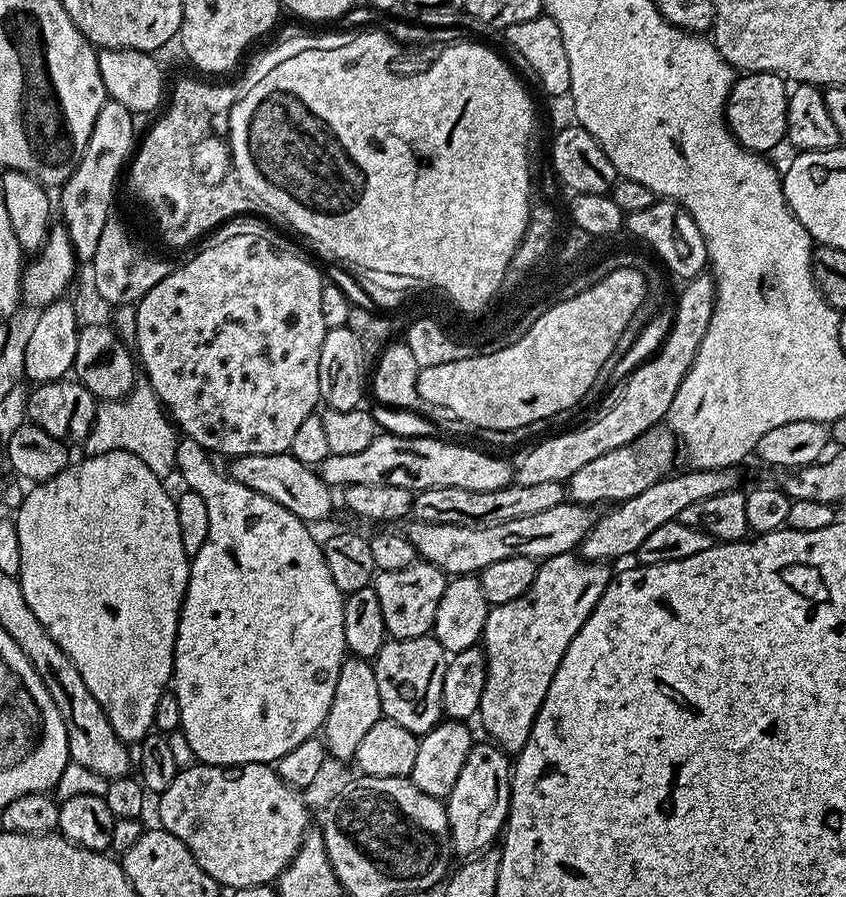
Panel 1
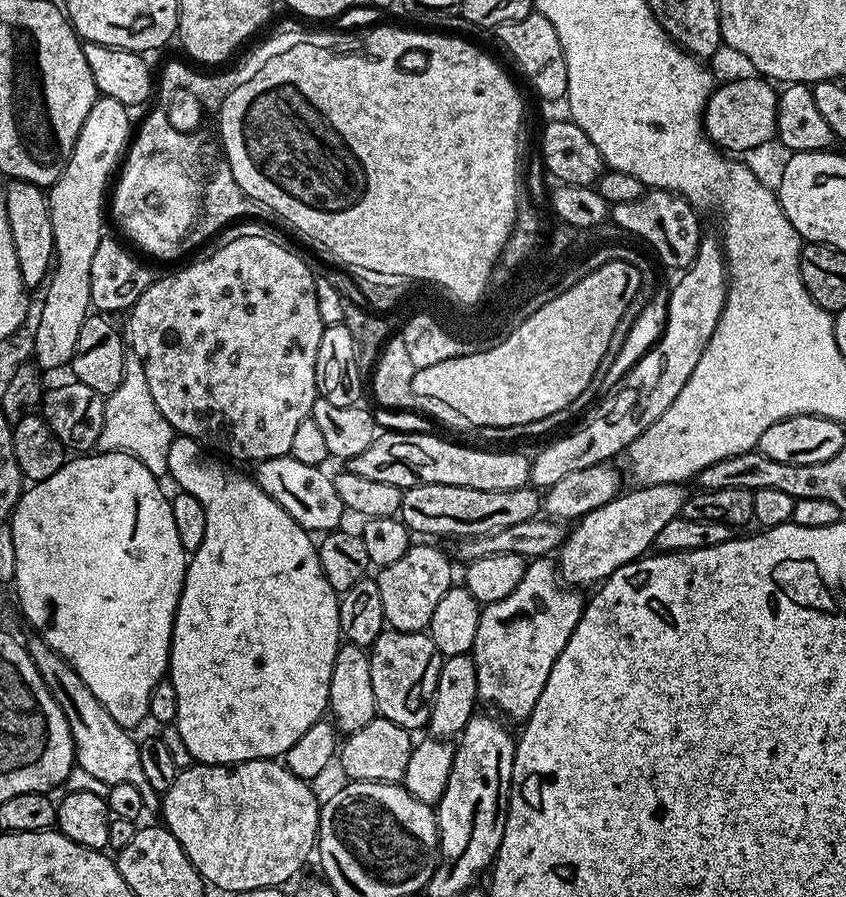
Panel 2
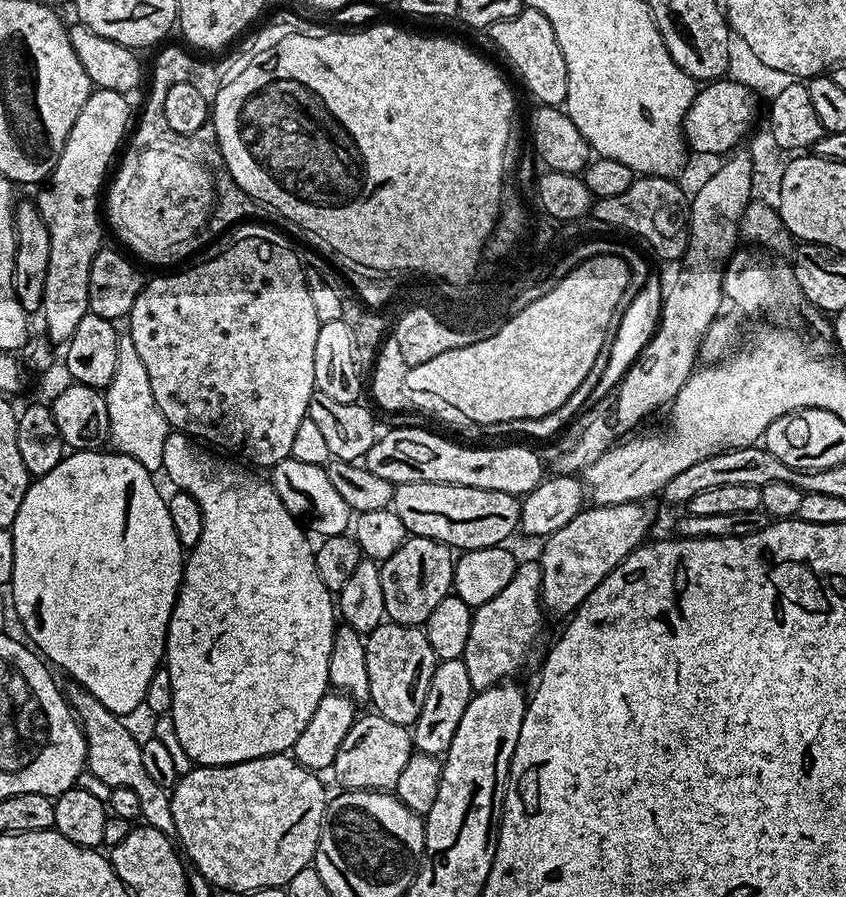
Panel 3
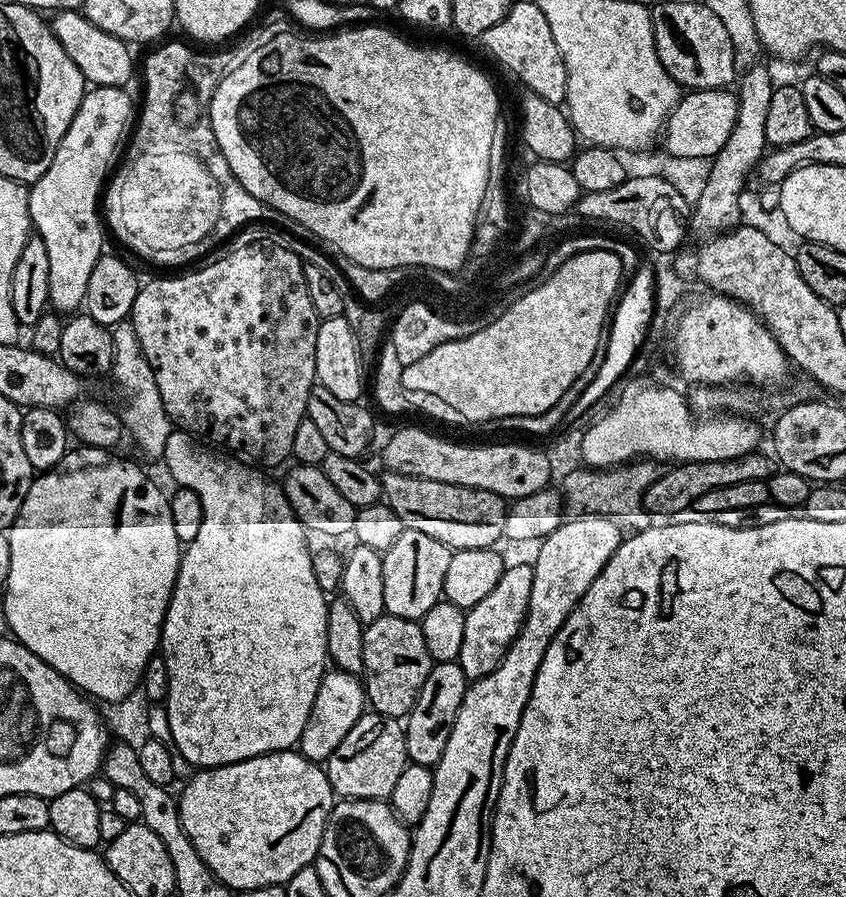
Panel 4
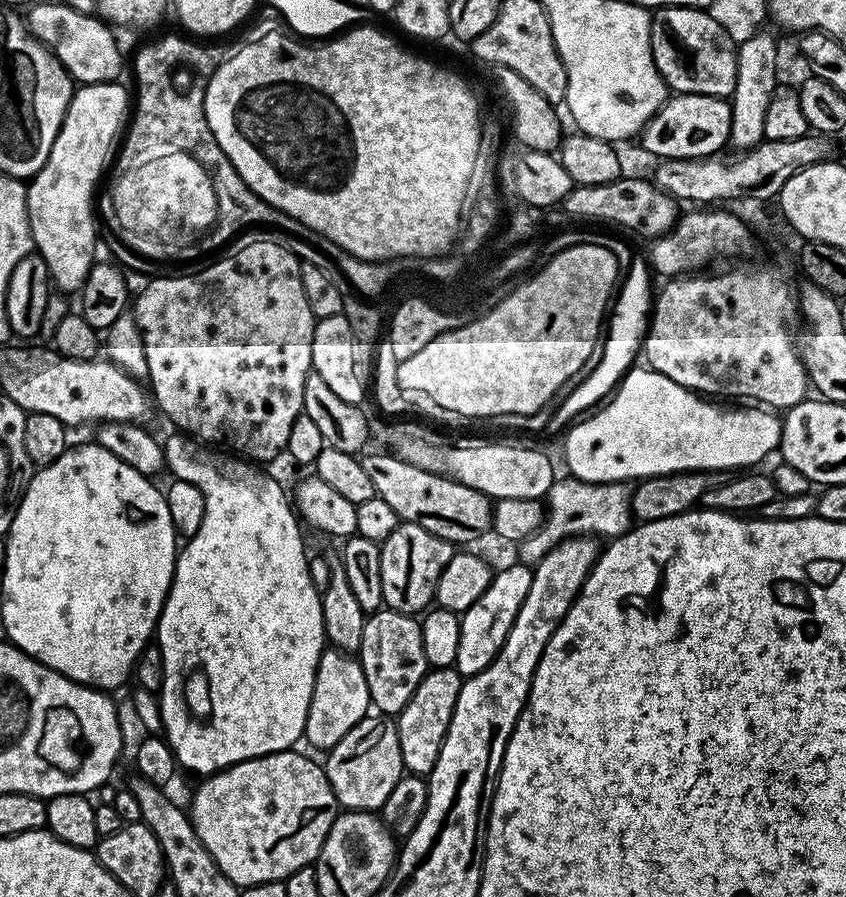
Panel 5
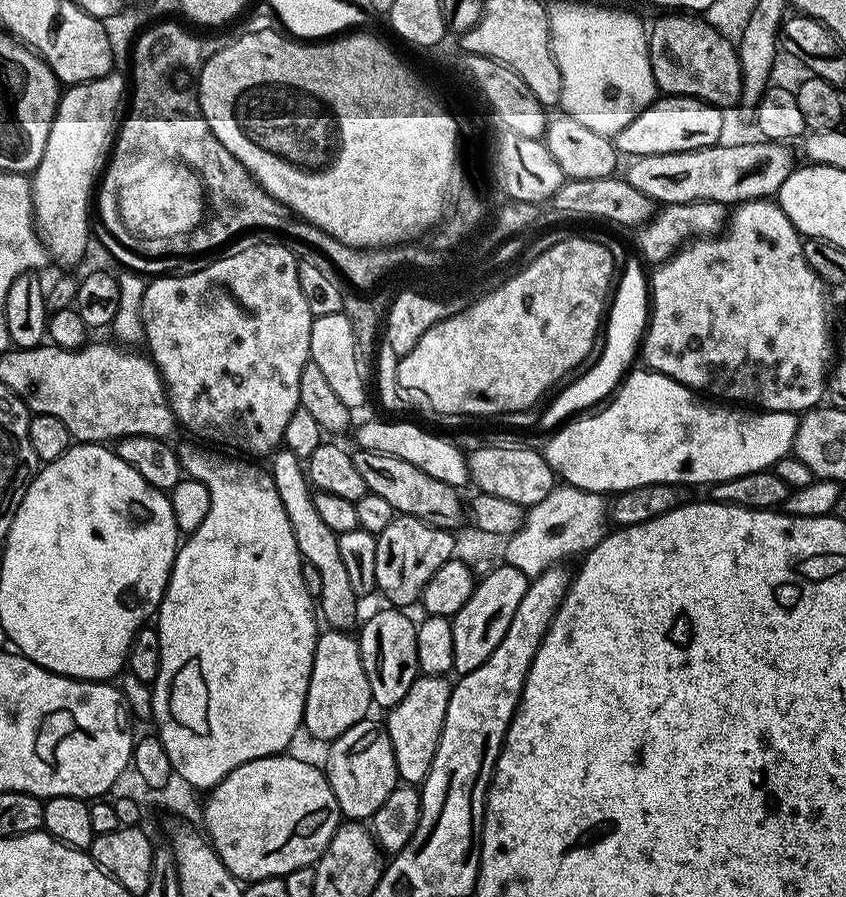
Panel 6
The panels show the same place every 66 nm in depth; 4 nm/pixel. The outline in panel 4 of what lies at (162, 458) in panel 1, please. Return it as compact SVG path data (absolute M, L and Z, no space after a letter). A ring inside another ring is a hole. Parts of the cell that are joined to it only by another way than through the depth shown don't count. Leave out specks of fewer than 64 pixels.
M120 320L111 327L112 334L112 371L111 377L115 378L120 387L122 404L120 406L120 418L128 431L129 437L133 438L142 453L148 458L161 459L165 452L166 441L174 426L162 406L161 395L158 393L158 384L154 381L154 372L150 364L146 362L142 354L141 344L137 334L134 333L132 322Z

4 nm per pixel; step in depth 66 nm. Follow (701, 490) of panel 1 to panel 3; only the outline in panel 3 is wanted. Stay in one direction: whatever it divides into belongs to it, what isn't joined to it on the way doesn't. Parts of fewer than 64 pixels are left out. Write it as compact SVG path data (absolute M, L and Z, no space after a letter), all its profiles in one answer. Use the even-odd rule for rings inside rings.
M643 503L638 504L596 504L585 507L574 518L562 526L554 534L545 539L538 563L541 567L540 575L540 603L549 613L567 617L576 611L576 607L584 601L595 588L619 566L633 550L645 543L648 532L648 512Z

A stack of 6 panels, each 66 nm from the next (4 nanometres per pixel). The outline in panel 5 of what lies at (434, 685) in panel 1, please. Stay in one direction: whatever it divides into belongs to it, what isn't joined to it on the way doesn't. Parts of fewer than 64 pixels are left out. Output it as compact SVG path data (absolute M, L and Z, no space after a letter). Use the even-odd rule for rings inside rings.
M381 607L380 611L371 613L364 621L358 659L370 686L372 708L380 714L399 714L430 670L426 650L422 650L420 620L393 608Z

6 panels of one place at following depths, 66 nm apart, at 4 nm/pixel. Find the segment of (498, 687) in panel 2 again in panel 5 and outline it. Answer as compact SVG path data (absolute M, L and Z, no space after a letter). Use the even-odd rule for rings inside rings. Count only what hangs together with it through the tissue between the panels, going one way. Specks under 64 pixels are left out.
M515 562L509 568L495 573L486 586L486 594L474 602L460 616L460 637L458 638L458 658L455 669L461 677L467 678L486 670L490 662L500 652L502 642L506 642L506 634L510 634L510 626L514 626L514 618L518 618L518 610L529 593L533 569L523 562Z

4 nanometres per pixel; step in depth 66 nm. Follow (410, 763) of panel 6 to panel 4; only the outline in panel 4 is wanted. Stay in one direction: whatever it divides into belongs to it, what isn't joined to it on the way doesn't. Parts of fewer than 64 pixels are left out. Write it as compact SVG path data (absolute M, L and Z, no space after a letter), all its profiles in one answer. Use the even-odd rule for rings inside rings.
M451 660L441 664L433 663L404 724L404 741L411 763L435 766L440 761L442 750L446 750L446 742L450 742L450 730L454 730L454 718L458 718L458 710L462 706L462 698L469 683L468 675L459 662Z

